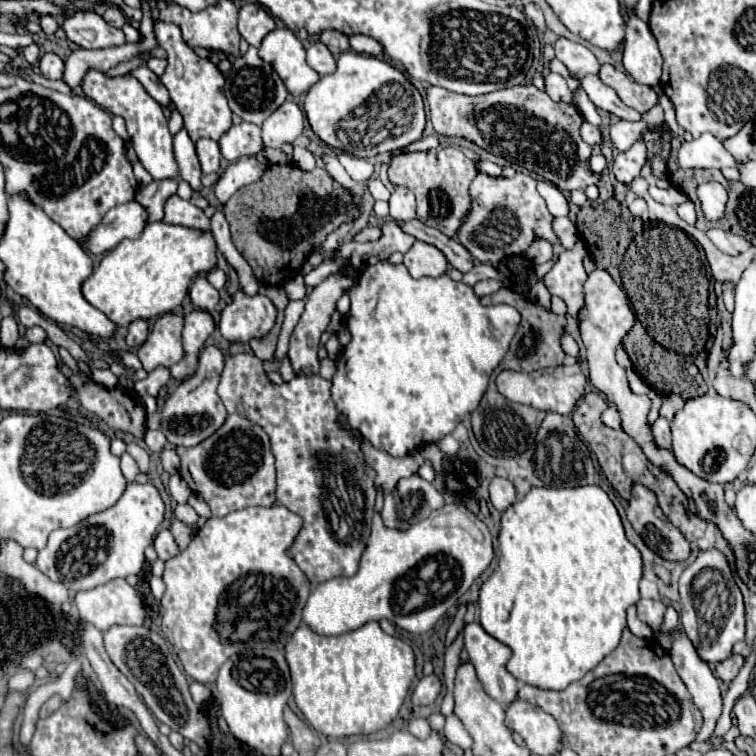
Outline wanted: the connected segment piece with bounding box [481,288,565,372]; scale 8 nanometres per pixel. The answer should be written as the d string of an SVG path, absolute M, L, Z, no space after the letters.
M501 288L499 292L495 292L491 296L483 296L481 302L483 304L511 304L521 314L521 324L519 324L519 332L515 336L515 344L507 352L503 362L499 364L501 370L533 372L533 370L541 370L541 368L547 368L547 366L561 366L563 364L565 352L561 348L561 338L565 334L565 316L559 316L551 310L541 308L535 302L525 300L515 290L509 290L509 288Z

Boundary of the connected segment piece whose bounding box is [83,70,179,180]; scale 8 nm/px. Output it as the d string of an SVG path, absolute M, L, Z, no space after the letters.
M91 70L83 78L83 92L87 98L91 98L95 104L99 104L109 114L117 114L125 118L129 140L137 152L137 158L145 166L145 170L153 176L153 180L179 178L177 162L173 158L173 144L171 144L173 136L167 128L167 118L161 106L145 92L145 88L135 78L129 78L129 74L121 78L107 78L105 74Z

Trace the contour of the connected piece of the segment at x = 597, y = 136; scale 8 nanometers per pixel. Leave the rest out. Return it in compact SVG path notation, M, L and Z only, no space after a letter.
M585 122L581 126L581 138L585 142L589 142L591 146L597 146L597 144L601 144L601 130L597 126L591 126L589 122Z

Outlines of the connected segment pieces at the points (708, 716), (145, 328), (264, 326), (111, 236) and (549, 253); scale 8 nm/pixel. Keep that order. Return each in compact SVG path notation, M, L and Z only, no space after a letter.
M677 630L673 634L673 650L671 650L671 658L673 658L673 664L681 676L681 680L685 682L691 698L693 698L693 704L701 710L703 714L703 728L701 732L697 734L697 740L703 742L703 740L709 740L713 730L715 730L715 724L717 724L717 718L721 716L721 710L723 710L723 700L721 700L721 690L719 690L719 680L717 676L711 672L709 664L703 662L697 654L697 650L693 648L691 640L685 638L685 634L681 630Z
M137 318L129 324L127 328L127 344L131 348L139 348L145 340L147 340L147 334L149 334L149 320L143 320L143 318Z
M243 290L233 294L233 300L221 310L219 330L231 344L245 344L253 338L265 338L277 320L277 308L263 296L247 296Z
M133 200L125 206L111 208L85 236L85 240L79 240L79 244L91 254L105 254L113 250L123 238L137 238L145 224L145 208Z
M537 240L537 242L533 242L533 246L529 248L527 256L529 256L535 264L543 264L543 262L547 262L547 260L553 258L553 246L551 246L549 242L545 242L545 240Z

